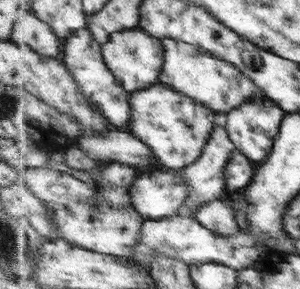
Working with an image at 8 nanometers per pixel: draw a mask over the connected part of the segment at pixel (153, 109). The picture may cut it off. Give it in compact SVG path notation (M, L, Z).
M156 84L132 96L132 122L128 126L134 135L156 151L159 169L181 171L201 160L217 128L218 116L216 110L181 91Z

